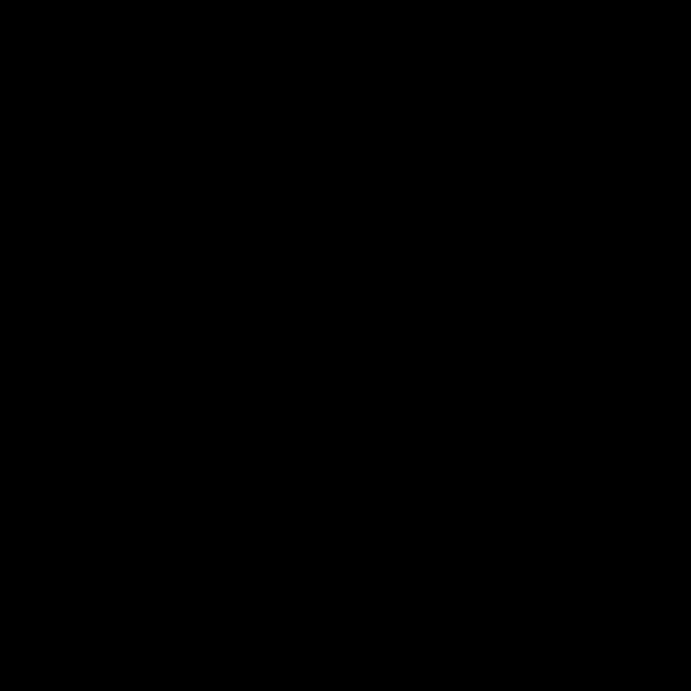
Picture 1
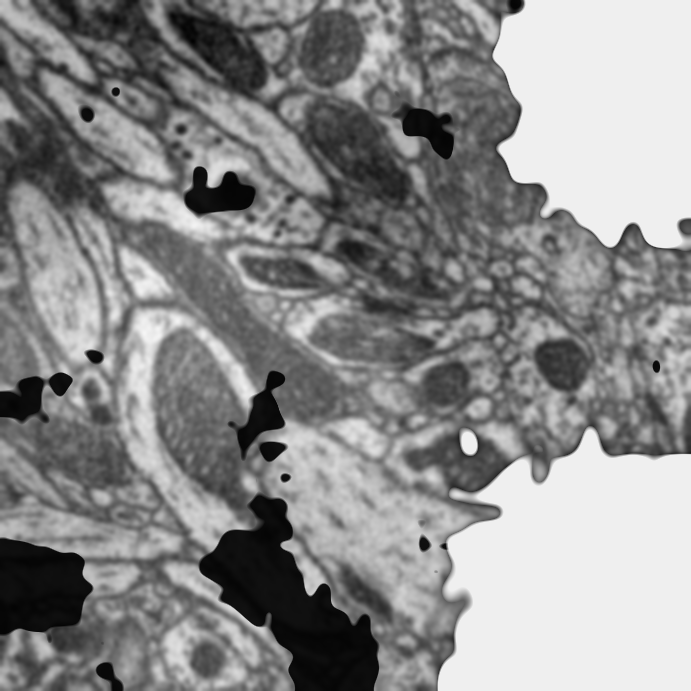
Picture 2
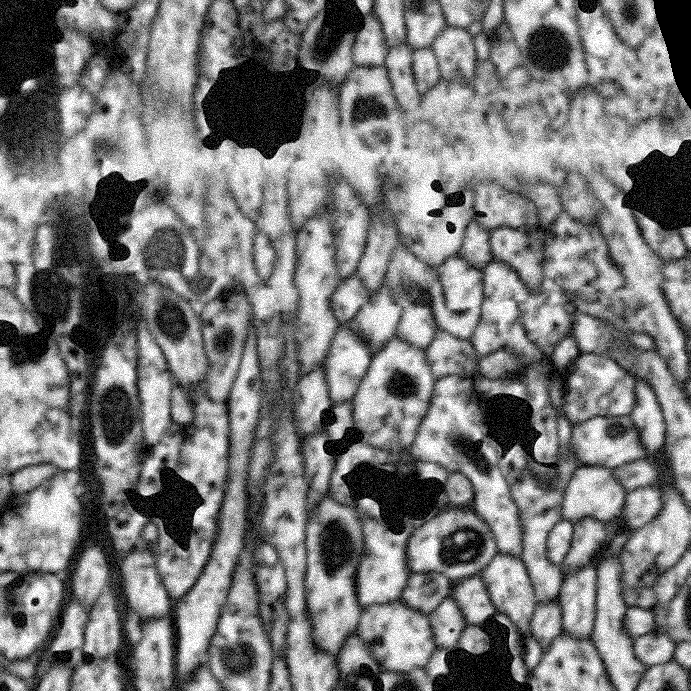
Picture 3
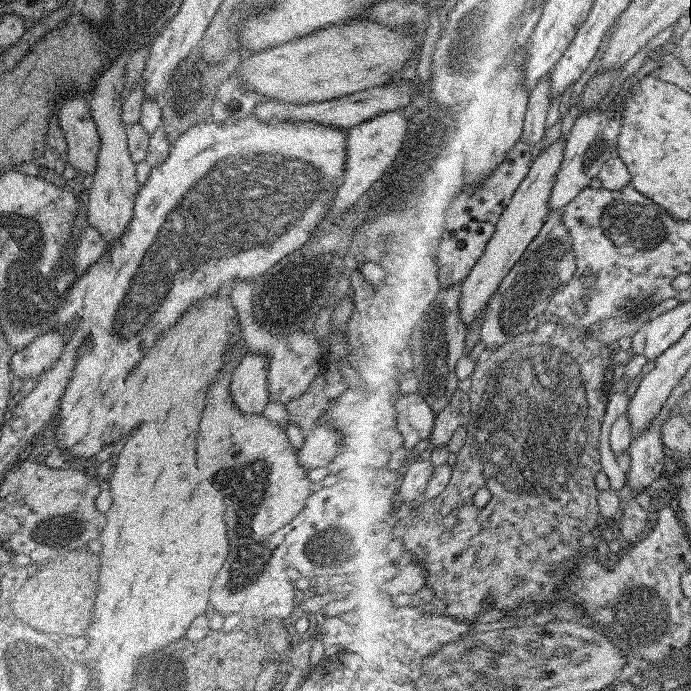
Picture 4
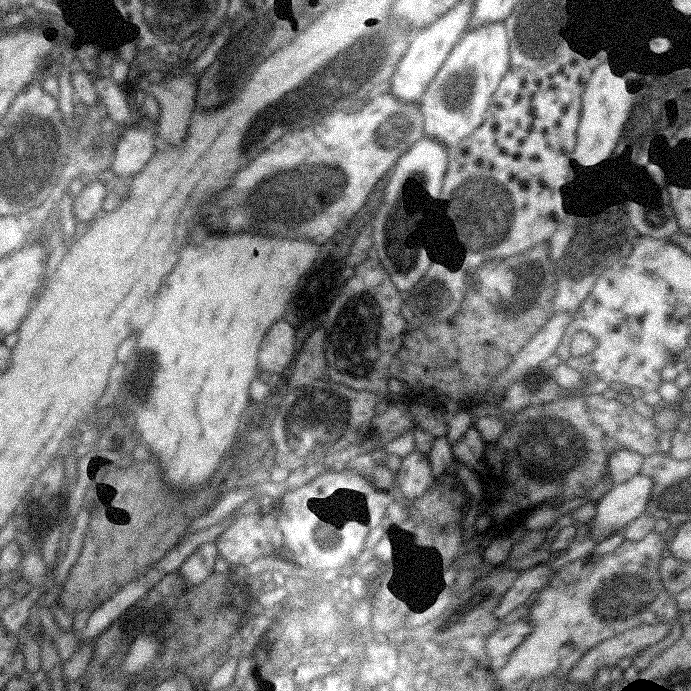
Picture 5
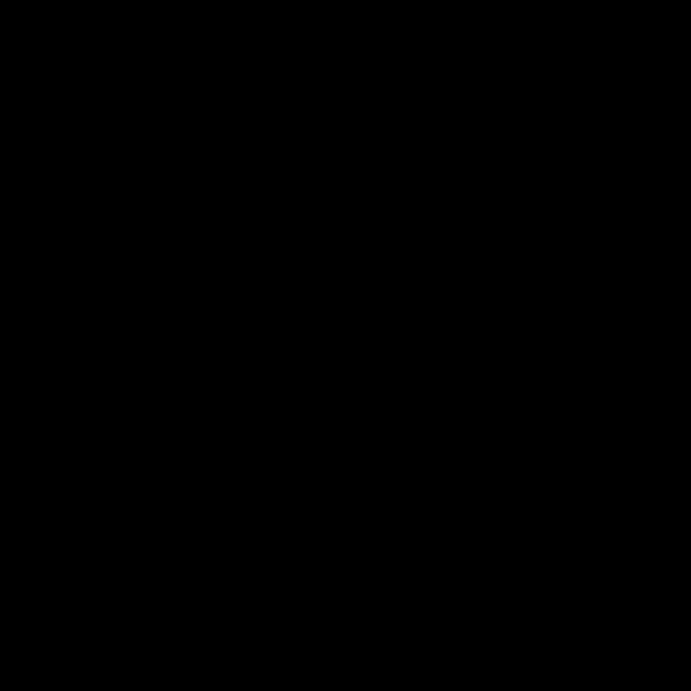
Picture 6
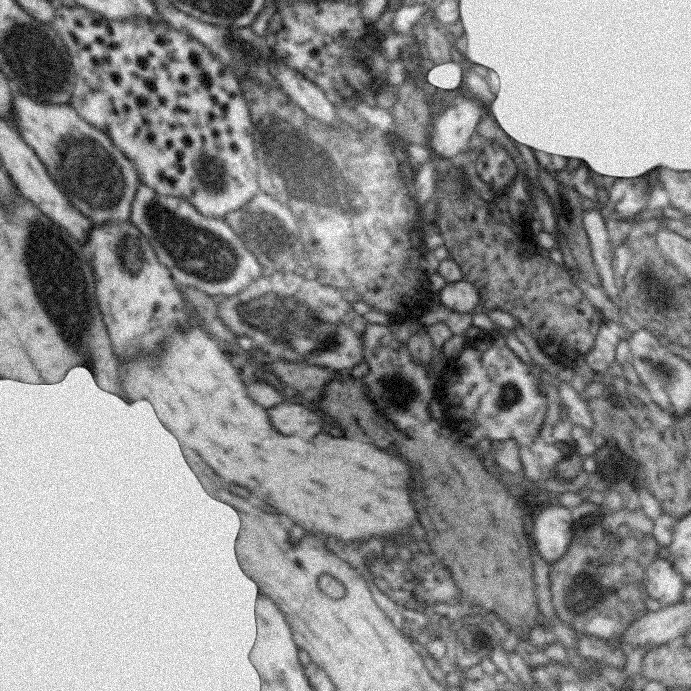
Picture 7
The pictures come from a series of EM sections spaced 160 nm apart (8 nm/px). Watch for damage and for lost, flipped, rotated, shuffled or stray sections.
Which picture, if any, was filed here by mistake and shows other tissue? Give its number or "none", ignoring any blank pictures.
3

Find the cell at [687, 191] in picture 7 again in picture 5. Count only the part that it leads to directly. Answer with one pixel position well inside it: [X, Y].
[625, 645]

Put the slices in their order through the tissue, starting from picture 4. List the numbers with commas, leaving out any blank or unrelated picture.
4, 2, 5, 7

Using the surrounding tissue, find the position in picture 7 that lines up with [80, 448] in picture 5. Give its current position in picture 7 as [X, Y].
[413, 624]

